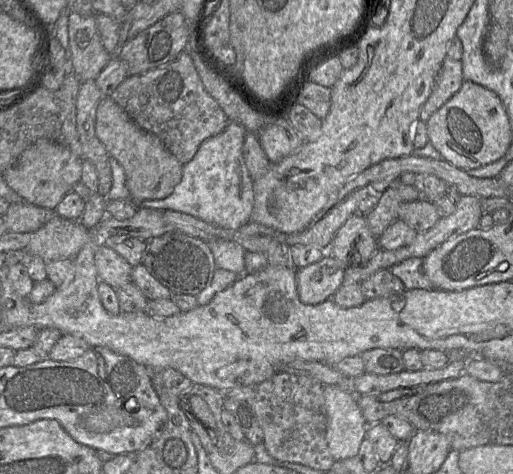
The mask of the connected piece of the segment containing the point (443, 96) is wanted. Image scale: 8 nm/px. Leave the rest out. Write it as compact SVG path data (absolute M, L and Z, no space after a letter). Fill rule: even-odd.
M446 57L437 76L435 86L421 107L419 120L426 122L433 113L460 90L463 81L462 61Z

